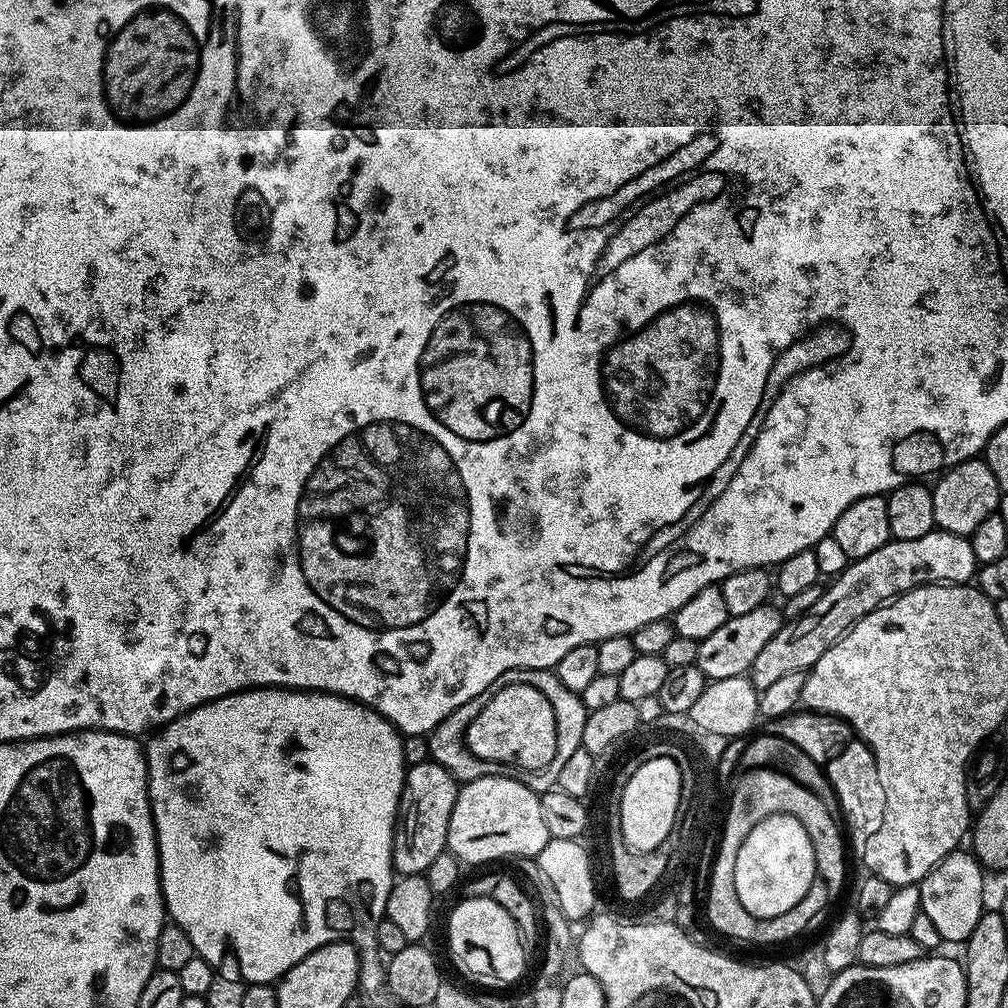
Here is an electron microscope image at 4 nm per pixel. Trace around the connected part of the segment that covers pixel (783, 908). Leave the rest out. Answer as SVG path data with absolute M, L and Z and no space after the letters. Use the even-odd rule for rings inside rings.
M788 813L762 818L742 842L734 865L734 890L738 890L738 902L742 902L747 915L757 916L760 922L786 914L797 906L817 878L810 835L806 834L802 822Z

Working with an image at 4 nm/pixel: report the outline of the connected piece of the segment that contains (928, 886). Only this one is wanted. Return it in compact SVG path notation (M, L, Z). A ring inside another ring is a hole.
M957 850L946 854L930 874L920 881L920 910L934 922L941 941L963 945L974 934L978 918L984 915L982 902L982 882L985 869L971 851Z

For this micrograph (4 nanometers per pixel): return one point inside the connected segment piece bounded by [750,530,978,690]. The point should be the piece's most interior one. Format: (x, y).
(939, 557)

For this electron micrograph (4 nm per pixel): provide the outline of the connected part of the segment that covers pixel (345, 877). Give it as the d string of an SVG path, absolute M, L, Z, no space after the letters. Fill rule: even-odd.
M245 688L243 692L235 692L229 696L206 702L197 708L191 708L177 720L171 720L169 724L163 725L152 738L153 740L146 744L148 797L152 807L152 821L156 827L156 845L160 855L160 889L164 895L167 919L173 924L182 926L182 930L186 930L186 938L190 938L190 942L194 942L194 950L197 956L214 966L223 965L220 963L223 962L224 955L228 952L229 944L232 947L233 954L237 956L234 960L235 965L248 984L272 984L279 980L281 976L285 976L298 962L302 962L302 958L306 958L306 954L310 954L327 944L333 944L335 941L332 936L356 936L356 940L360 940L360 936L368 936L368 932L372 932L372 928L378 930L376 918L385 919L386 902L394 883L392 839L396 833L396 811L400 805L400 795L404 789L406 775L406 765L402 754L404 742L401 733L397 732L395 726L386 717L378 714L374 709L366 707L365 704L359 704L357 700L348 700L345 696L334 695L333 692L310 692L298 688Z

